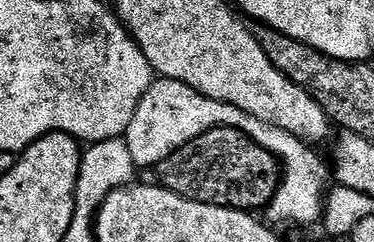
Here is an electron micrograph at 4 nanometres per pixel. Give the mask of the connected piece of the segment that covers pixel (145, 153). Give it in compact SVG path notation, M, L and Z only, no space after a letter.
M158 79L151 84L136 107L136 115L132 115L132 123L126 129L124 140L135 166L142 170L149 165L150 168L159 165L163 156L176 152L183 141L190 141L206 130L217 129L220 125L239 129L241 133L260 143L260 147L273 153L281 162L282 183L268 206L271 222L287 221L290 225L310 225L323 216L324 198L328 192L328 184L326 185L328 165L310 150L313 148L307 142L301 141L299 137L280 127L264 123L228 103L208 99L179 81Z

